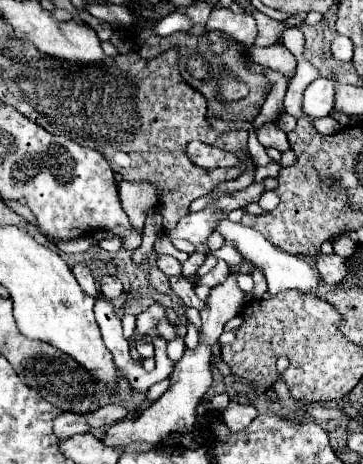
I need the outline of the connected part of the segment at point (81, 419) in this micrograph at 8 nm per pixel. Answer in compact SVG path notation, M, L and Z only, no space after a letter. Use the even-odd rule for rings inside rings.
M59 414L55 420L53 420L53 432L59 440L63 438L69 438L77 432L87 432L91 430L91 426L87 424L85 416L75 416L75 414Z

